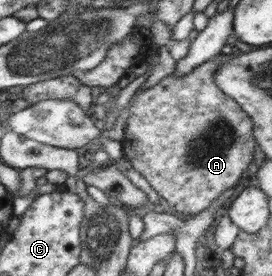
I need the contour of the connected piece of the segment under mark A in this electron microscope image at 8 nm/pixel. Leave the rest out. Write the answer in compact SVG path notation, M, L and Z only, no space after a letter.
M213 59L194 67L188 75L163 77L156 85L138 88L128 106L127 127L124 127L121 141L123 158L174 211L185 215L193 216L202 211L224 189L233 187L254 153L254 123L250 123L239 102L228 97L215 84L217 68L218 60Z

